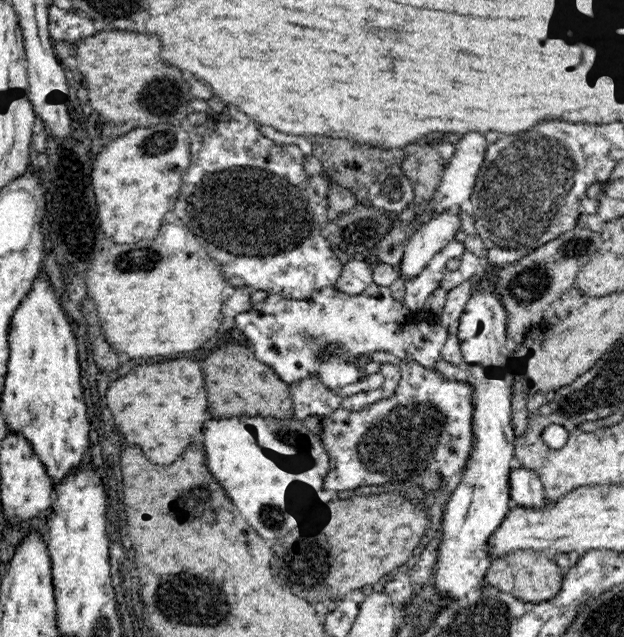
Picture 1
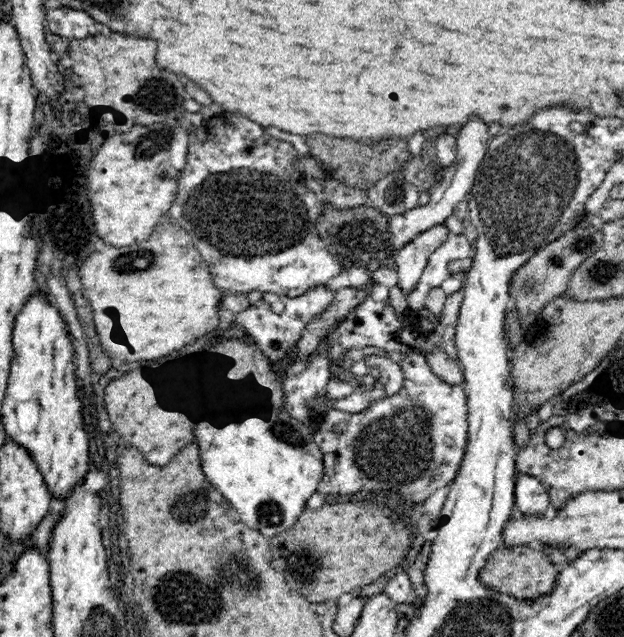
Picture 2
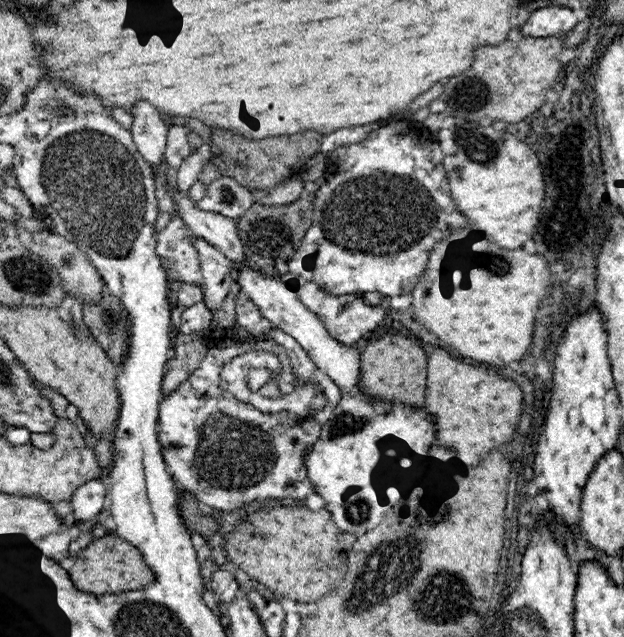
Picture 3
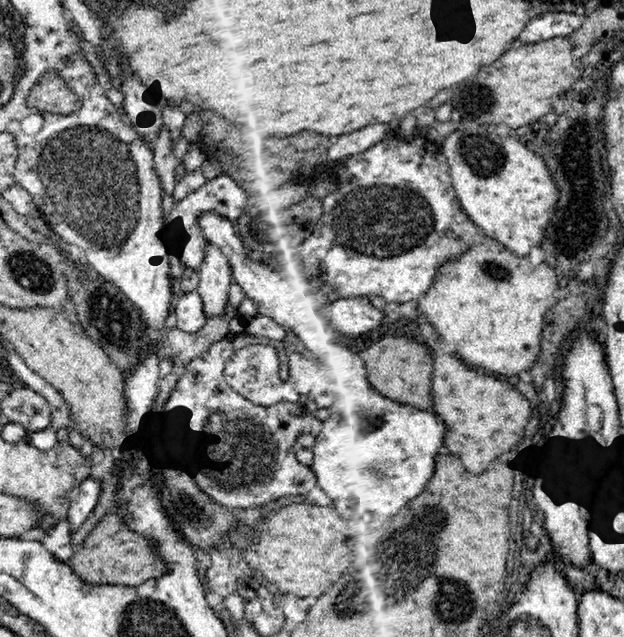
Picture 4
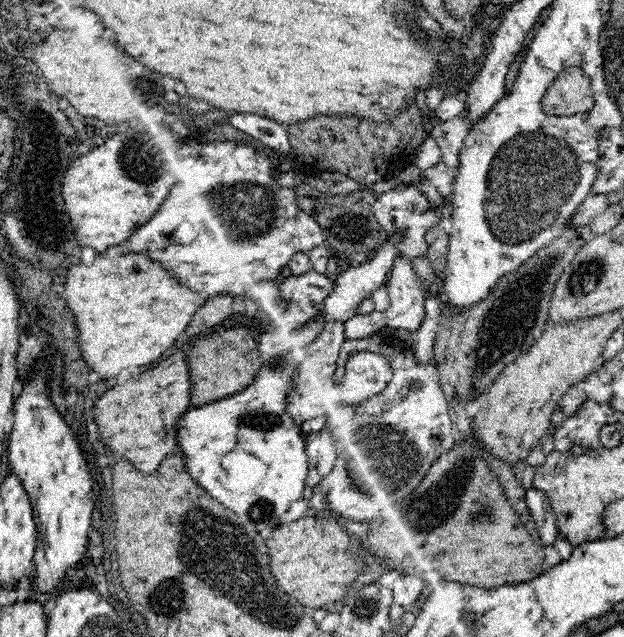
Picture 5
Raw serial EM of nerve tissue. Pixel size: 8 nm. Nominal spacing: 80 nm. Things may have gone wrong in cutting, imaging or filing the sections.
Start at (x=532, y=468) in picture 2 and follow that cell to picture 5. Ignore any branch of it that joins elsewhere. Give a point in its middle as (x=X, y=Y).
(x=580, y=487)

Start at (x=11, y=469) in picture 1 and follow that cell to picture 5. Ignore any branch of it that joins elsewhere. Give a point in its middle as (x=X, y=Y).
(x=13, y=531)

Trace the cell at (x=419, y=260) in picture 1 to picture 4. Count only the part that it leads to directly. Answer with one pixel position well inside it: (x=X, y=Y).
(x=214, y=279)

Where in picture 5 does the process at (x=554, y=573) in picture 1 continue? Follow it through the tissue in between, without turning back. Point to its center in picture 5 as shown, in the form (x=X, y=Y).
(x=458, y=517)

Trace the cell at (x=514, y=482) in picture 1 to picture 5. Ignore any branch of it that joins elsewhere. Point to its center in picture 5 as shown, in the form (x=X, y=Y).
(x=539, y=504)

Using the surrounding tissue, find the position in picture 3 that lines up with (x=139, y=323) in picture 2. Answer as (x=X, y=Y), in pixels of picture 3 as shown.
(x=484, y=323)

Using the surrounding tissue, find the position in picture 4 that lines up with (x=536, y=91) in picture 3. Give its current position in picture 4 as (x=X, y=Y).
(x=538, y=97)

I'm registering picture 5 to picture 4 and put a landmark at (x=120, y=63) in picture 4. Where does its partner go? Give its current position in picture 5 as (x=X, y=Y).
(x=499, y=65)

